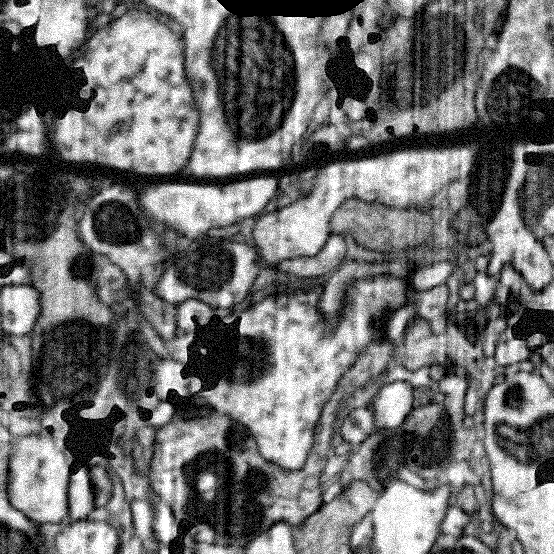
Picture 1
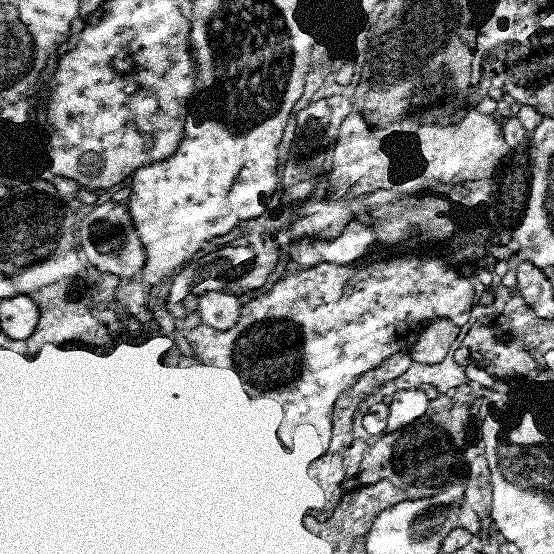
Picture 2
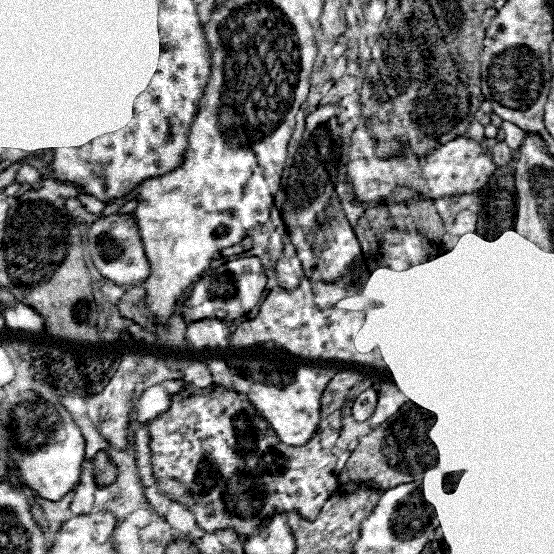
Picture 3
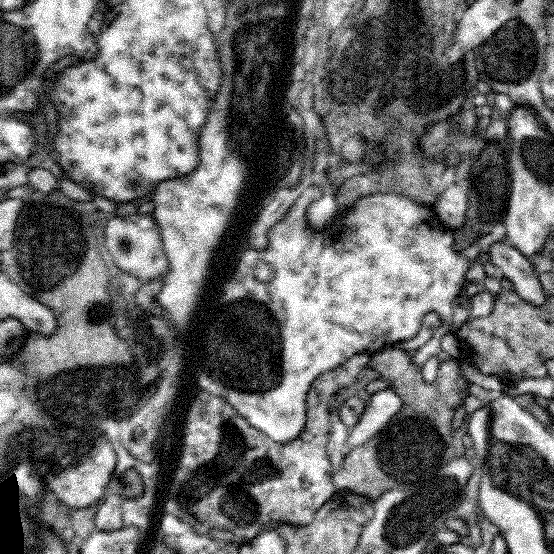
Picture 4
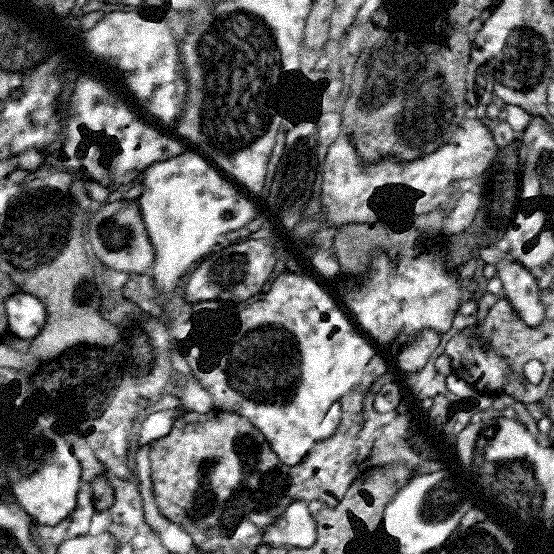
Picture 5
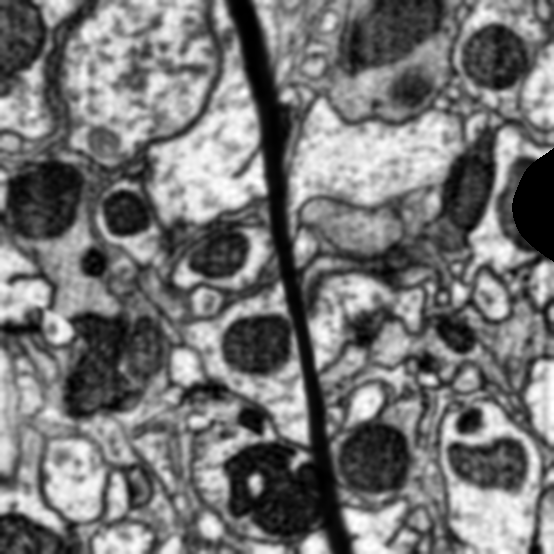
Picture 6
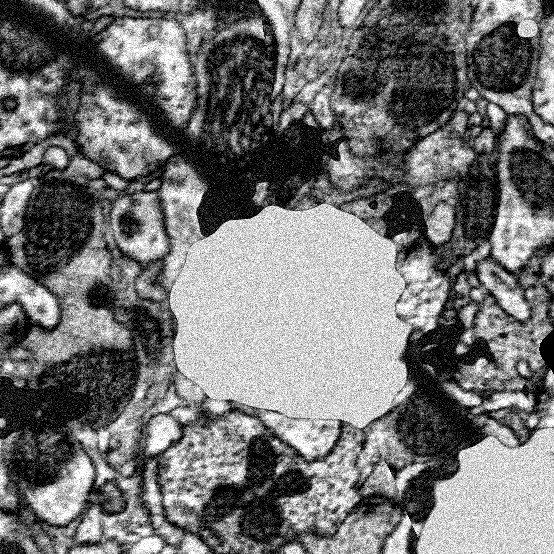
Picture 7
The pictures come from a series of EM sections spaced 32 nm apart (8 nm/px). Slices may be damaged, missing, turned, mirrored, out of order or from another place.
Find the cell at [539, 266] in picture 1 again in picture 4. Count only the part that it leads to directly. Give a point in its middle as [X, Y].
[517, 267]

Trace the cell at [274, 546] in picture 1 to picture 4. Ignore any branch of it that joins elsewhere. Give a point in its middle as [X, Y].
[267, 550]

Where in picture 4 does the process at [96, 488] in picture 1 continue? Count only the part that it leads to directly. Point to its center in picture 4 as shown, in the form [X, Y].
[132, 485]

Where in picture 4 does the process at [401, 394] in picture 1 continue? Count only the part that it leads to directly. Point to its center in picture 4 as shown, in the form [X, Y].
[384, 405]

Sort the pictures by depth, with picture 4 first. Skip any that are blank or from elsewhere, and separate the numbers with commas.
4, 7, 3, 5, 2, 6, 1

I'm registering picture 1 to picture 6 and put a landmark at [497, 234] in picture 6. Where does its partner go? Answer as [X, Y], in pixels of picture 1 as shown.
[517, 226]

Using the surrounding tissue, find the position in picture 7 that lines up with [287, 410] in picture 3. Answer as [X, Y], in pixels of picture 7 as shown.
[308, 428]

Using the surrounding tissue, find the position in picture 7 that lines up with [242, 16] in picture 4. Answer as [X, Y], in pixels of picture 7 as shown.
[220, 38]

